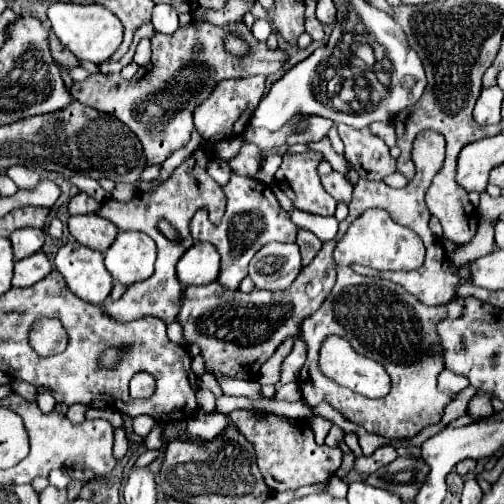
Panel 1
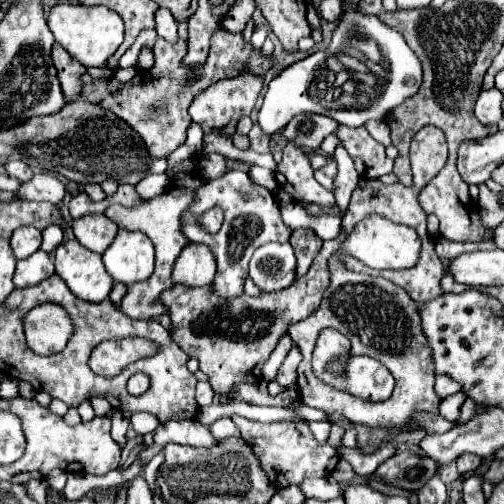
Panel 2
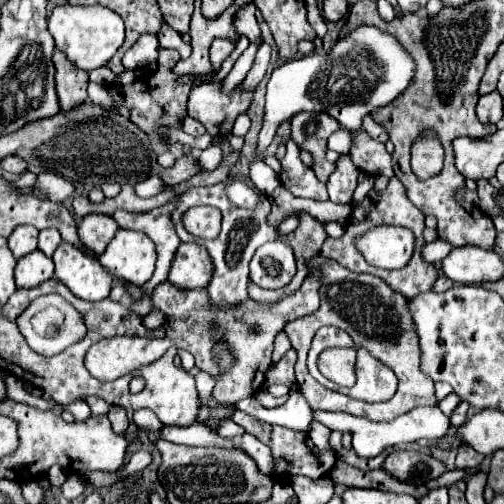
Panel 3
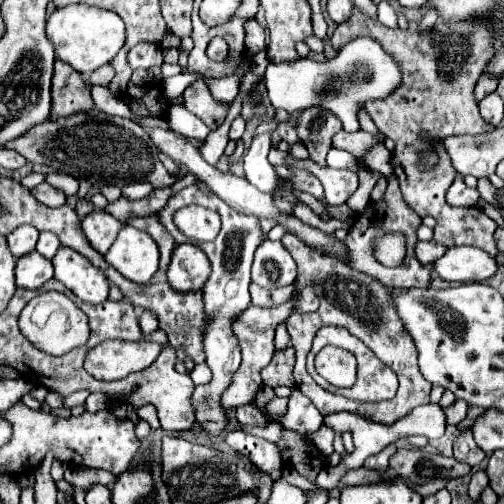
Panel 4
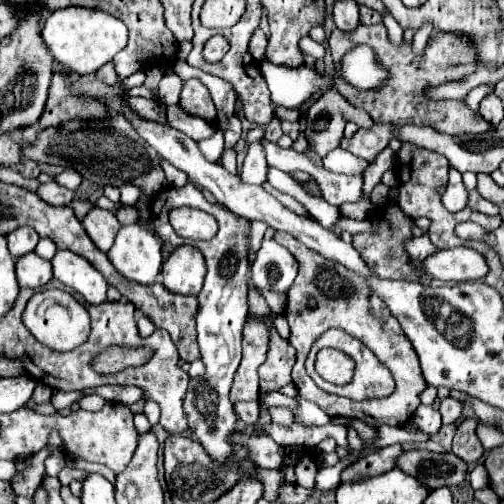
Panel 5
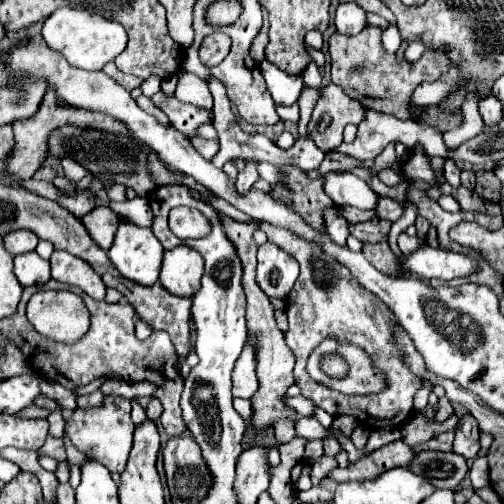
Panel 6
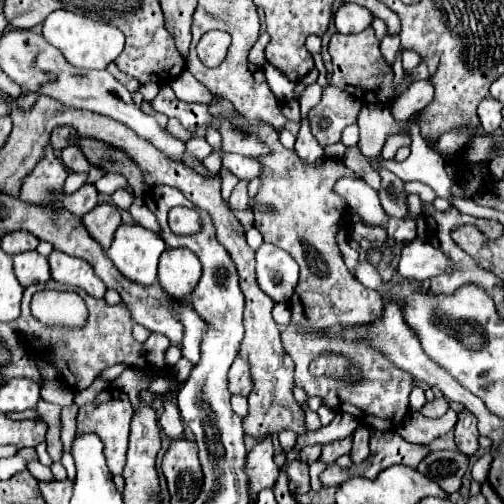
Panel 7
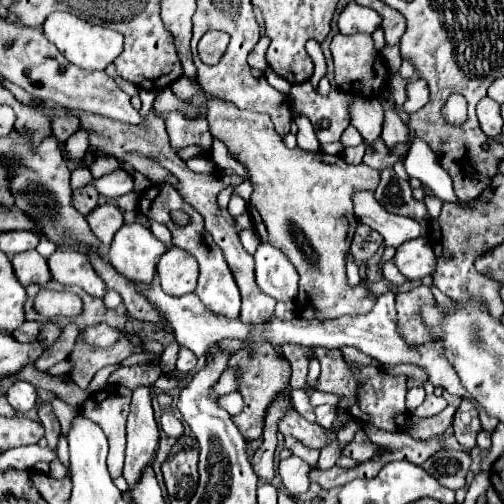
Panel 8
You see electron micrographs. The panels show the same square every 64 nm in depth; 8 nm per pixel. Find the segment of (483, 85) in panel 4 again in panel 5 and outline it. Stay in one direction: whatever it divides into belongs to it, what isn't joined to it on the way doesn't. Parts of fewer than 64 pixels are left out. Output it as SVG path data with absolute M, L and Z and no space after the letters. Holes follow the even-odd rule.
M478 86L478 88L470 90L470 92L466 94L466 98L464 98L464 104L466 104L472 112L478 114L480 100L482 100L484 96L488 96L488 92L490 92L490 86Z

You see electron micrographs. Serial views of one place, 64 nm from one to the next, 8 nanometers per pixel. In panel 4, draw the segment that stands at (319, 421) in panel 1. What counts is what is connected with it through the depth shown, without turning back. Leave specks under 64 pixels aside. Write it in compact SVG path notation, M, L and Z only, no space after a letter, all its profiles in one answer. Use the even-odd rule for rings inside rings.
M322 426L322 428L314 434L314 444L316 444L316 448L318 448L324 456L330 456L330 454L334 452L332 442L334 442L334 432L332 432L328 426Z

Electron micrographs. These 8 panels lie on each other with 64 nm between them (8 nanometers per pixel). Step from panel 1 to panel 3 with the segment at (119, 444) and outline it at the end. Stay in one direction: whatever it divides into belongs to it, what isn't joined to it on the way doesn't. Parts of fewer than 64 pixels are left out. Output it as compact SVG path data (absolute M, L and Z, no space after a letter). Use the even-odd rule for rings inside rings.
M112 405L107 414L114 432L117 434L125 432L129 426L129 420L126 411L116 405Z

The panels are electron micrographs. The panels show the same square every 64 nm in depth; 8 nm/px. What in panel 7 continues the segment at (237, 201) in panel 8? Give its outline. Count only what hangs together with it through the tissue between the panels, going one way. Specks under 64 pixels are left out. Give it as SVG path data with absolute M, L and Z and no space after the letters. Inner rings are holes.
M240 180L238 186L234 188L228 204L232 210L246 210L246 200L248 200L248 194L246 194L246 180Z

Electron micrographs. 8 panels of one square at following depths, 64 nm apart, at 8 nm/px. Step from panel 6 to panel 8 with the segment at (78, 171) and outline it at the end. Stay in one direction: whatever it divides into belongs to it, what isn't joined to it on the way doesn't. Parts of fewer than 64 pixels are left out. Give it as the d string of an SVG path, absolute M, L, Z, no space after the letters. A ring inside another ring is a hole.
M80 128L76 134L72 134L68 140L66 140L66 152L68 152L68 158L72 160L82 160L82 152L88 150L88 132L84 128Z

